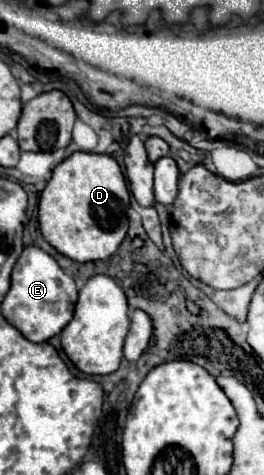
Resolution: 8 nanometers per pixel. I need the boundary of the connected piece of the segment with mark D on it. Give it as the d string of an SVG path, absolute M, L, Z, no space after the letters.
M72 153L54 169L52 179L48 181L48 185L44 187L40 195L38 223L40 223L42 237L64 257L70 257L78 263L98 261L98 259L108 259L110 255L114 255L118 245L126 237L128 205L130 205L130 193L126 187L126 179L114 157L98 155L98 153Z

